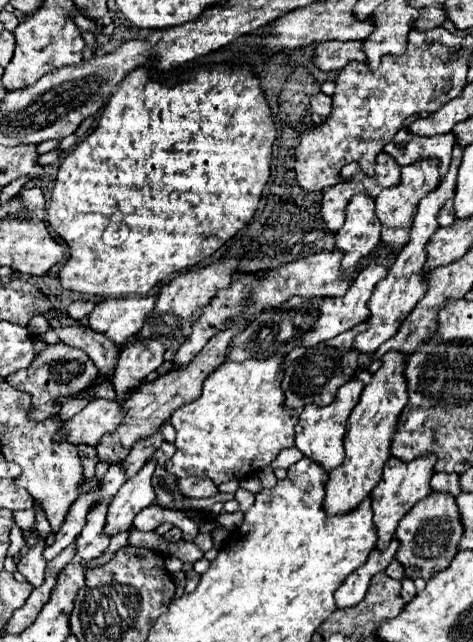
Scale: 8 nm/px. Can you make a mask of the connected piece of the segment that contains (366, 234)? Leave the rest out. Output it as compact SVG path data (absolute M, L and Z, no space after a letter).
M368 194L352 196L346 208L346 222L336 232L336 248L346 256L342 258L342 268L348 276L356 270L356 264L370 254L380 242L380 220L376 216L374 198Z

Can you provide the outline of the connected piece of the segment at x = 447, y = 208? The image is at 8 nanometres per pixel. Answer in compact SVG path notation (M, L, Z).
M448 200L444 204L444 208L440 210L440 226L448 226L448 224L454 224L456 222L456 216L454 216L454 206L452 202Z

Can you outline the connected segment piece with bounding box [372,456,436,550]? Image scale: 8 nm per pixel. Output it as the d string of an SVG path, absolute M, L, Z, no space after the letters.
M420 456L412 462L402 462L398 458L390 458L384 466L384 474L380 484L372 490L372 512L374 512L374 524L378 528L378 542L376 548L384 550L388 548L398 522L402 520L402 516L420 500L428 498L432 494L432 486L430 486L430 478L434 476L434 466L436 466L436 456Z

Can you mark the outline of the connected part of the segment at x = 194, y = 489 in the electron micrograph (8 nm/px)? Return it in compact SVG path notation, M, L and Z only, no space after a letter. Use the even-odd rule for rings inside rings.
M188 476L178 480L182 494L186 494L188 498L210 498L218 492L218 488L212 484L212 480L204 480L204 478L196 478L196 476Z

